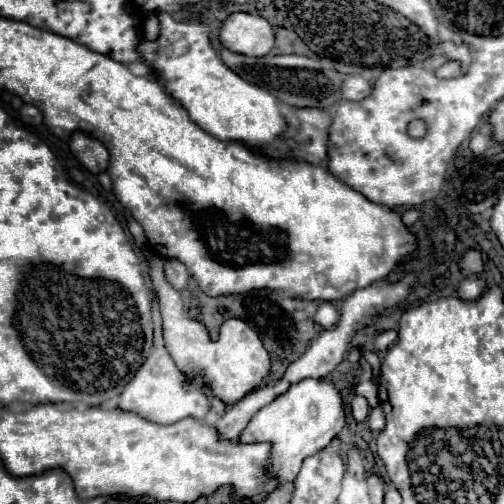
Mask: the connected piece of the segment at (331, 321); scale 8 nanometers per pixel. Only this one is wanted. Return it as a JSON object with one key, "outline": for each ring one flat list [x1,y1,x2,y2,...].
{"outline":[[322,302,318,312,316,312,316,322,322,326,322,328,332,328,336,322,338,322,338,312,336,308,330,304,330,302]]}

